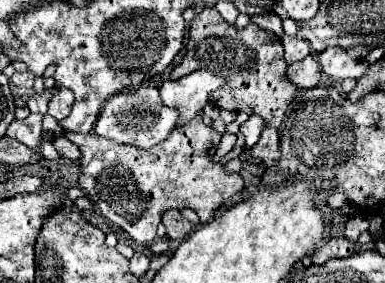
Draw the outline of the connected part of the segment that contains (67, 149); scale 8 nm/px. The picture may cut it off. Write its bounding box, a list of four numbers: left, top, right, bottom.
[53,137,81,161]

